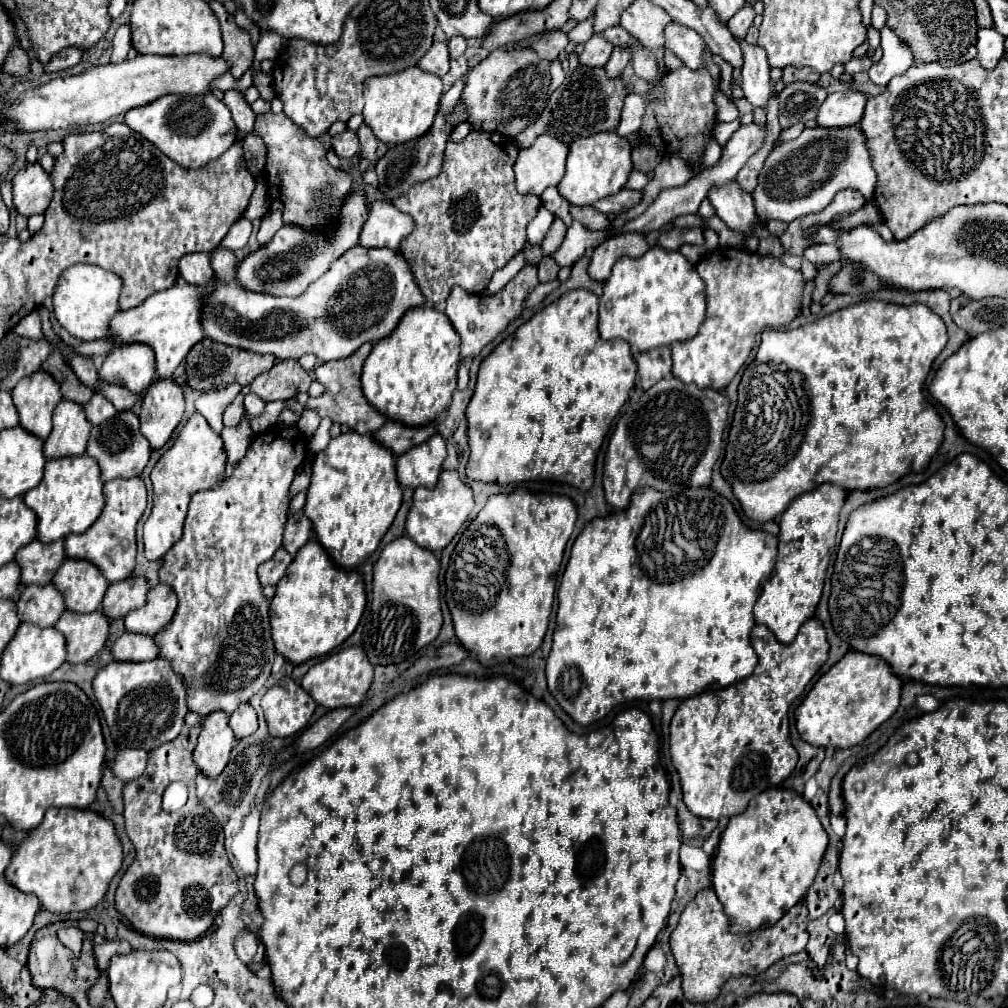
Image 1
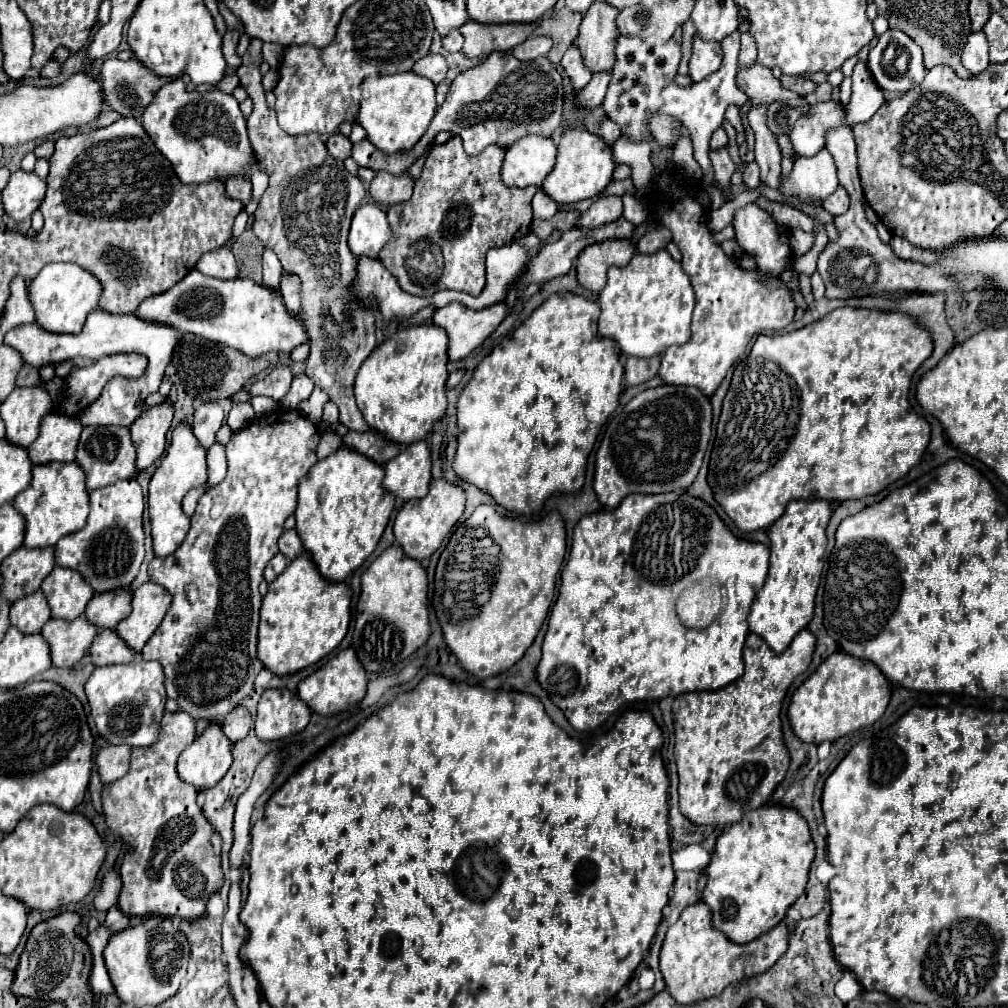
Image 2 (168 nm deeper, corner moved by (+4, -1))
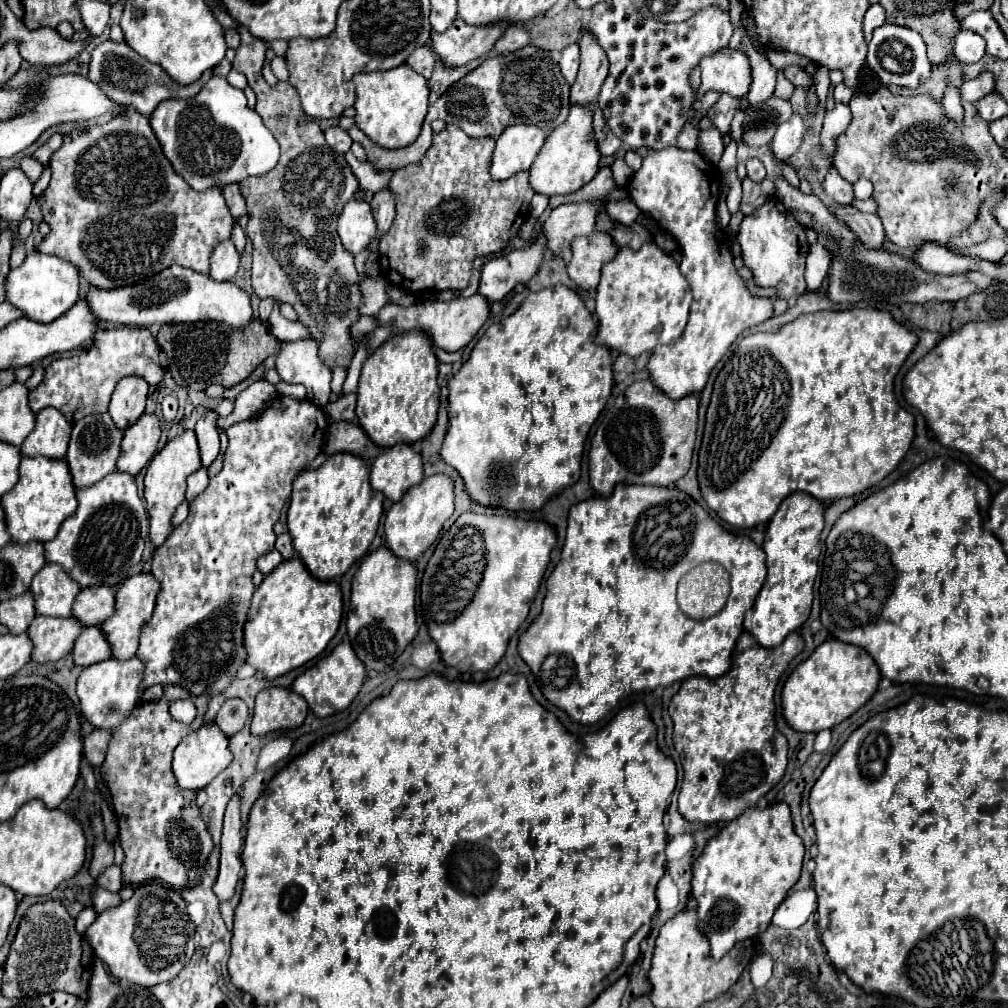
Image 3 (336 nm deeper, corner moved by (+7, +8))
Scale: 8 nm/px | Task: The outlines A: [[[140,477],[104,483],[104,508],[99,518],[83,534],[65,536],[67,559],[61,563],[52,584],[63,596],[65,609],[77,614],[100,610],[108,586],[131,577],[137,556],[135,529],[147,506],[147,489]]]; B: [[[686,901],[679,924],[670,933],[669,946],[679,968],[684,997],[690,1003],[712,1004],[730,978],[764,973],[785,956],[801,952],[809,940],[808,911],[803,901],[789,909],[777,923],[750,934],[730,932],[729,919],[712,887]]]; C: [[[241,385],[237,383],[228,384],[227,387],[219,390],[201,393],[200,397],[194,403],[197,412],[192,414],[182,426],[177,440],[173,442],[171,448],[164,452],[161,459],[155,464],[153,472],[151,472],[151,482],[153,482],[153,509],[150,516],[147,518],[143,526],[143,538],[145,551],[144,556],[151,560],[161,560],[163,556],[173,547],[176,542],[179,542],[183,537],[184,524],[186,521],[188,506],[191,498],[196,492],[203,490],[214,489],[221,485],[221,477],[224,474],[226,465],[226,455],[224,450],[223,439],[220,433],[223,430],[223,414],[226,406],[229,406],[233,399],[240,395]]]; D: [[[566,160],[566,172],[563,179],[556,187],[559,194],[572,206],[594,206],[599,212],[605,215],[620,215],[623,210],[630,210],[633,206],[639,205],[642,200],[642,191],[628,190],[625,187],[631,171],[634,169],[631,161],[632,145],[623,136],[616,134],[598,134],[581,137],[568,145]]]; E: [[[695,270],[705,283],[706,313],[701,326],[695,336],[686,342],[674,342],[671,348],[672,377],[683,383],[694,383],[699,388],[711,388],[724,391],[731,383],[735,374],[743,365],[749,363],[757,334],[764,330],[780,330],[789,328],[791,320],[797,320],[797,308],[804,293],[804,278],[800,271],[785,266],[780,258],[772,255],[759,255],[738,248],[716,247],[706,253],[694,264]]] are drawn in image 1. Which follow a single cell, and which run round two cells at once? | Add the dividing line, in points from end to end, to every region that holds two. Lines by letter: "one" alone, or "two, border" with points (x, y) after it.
A: two, border (67, 559), (85, 559), (92, 563), (109, 585)
B: one
C: two, border (196, 412), (204, 418), (213, 431), (219, 434)
D: two, border (623, 187), (599, 199), (594, 205)
E: one

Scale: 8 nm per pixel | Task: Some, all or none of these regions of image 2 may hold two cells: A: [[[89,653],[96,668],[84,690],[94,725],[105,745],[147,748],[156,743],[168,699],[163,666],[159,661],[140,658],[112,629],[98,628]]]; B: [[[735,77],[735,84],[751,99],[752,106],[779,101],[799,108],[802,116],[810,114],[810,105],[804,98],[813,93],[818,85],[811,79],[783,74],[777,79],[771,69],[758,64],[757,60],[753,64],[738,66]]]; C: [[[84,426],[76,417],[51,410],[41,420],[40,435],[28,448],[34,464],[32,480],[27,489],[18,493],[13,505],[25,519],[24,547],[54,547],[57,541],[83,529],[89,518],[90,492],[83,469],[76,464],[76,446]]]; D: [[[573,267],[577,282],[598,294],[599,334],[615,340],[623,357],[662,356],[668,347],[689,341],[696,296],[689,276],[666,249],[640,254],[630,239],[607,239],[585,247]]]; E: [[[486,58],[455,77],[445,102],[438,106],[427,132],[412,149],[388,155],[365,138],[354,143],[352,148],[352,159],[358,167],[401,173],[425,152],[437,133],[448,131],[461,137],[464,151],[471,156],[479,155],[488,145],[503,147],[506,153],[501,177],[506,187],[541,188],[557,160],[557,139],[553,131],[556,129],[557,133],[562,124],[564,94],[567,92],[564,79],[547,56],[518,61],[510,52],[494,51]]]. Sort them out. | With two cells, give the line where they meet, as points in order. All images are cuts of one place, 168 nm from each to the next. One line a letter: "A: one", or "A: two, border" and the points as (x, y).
A: two, border (138, 657), (126, 663), (113, 663), (96, 667)
B: two, border (779, 79), (780, 83), (787, 89), (792, 89), (803, 98)
C: two, border (74, 461), (52, 461), (34, 465)
D: two, border (635, 251), (627, 264), (624, 266), (612, 265), (607, 270), (606, 283), (598, 294)
E: two, border (554, 137), (526, 134), (513, 142), (506, 150)

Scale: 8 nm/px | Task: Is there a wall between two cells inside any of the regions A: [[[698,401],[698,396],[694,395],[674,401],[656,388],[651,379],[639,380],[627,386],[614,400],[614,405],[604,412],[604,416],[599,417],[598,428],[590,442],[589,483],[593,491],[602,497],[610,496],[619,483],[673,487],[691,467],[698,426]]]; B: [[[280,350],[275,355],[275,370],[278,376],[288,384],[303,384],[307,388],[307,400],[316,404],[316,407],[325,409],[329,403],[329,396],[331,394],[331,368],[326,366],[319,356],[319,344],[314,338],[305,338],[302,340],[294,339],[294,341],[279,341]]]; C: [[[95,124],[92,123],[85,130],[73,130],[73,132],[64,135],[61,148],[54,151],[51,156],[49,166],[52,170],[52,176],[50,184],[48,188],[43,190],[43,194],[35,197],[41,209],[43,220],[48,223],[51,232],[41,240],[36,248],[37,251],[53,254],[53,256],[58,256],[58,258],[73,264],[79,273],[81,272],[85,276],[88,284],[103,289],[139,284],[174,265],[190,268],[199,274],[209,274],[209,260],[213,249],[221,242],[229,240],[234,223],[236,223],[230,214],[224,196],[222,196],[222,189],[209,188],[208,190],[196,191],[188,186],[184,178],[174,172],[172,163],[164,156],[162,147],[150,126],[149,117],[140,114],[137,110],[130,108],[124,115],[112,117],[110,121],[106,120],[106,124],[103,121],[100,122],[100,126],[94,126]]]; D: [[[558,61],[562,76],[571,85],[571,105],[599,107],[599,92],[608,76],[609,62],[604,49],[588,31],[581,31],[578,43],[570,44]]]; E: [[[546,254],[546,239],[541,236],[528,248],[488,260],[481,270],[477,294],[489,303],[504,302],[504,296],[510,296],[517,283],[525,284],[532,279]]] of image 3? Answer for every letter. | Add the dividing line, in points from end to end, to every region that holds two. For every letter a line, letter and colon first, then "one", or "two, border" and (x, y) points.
A: one
B: one
C: one
D: two, border (577, 43), (580, 53), (579, 65), (576, 77), (571, 85)
E: one

